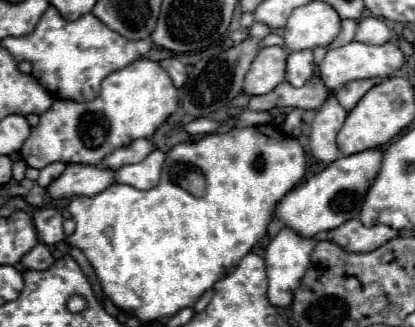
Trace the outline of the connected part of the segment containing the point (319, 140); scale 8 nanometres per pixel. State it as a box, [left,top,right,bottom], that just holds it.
[309,97,347,163]

